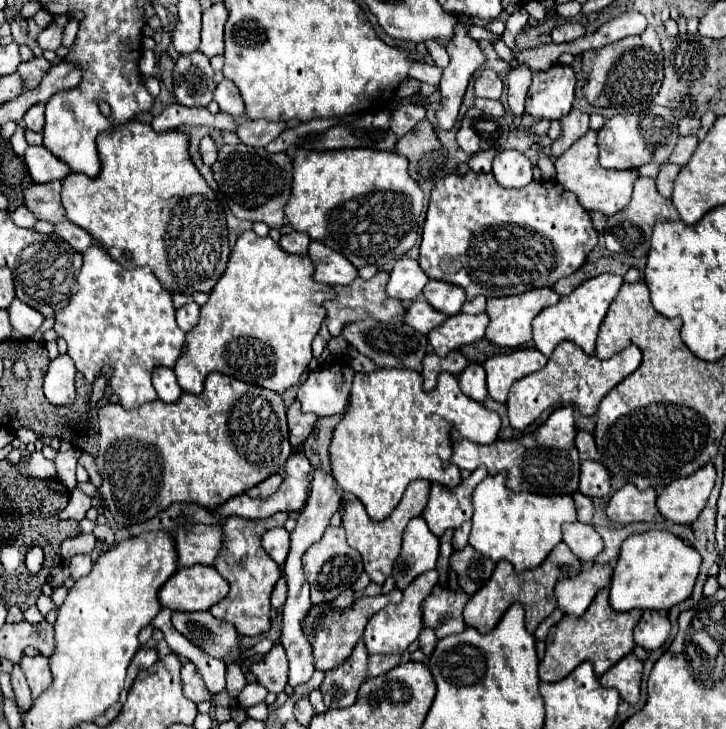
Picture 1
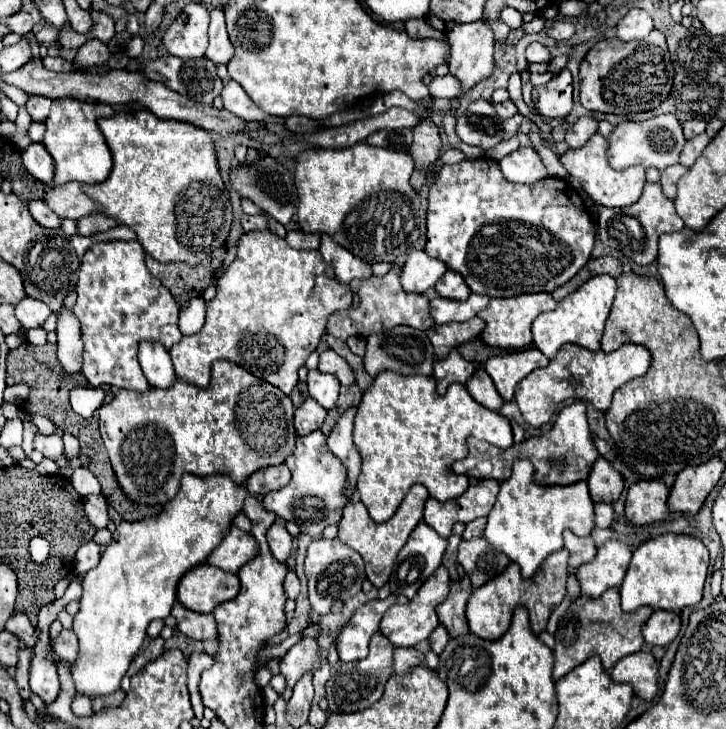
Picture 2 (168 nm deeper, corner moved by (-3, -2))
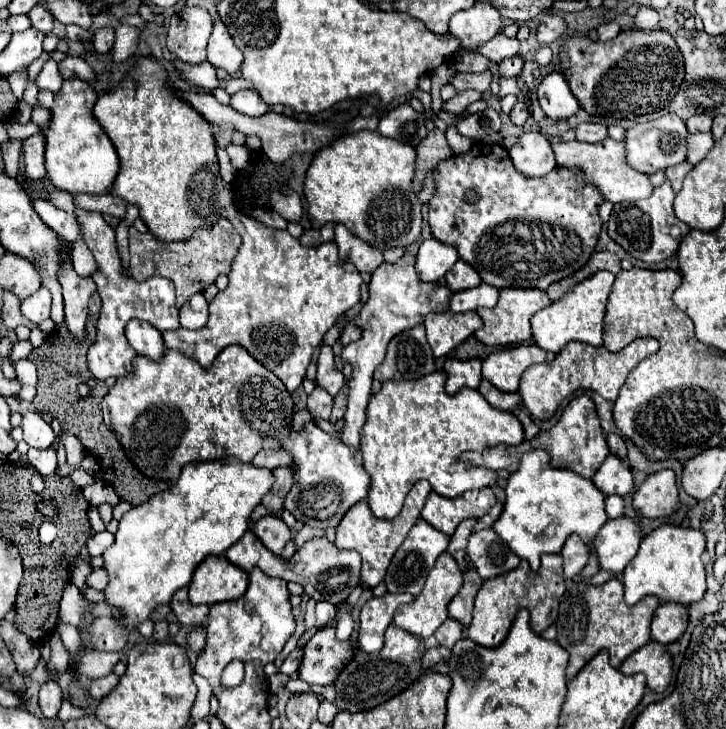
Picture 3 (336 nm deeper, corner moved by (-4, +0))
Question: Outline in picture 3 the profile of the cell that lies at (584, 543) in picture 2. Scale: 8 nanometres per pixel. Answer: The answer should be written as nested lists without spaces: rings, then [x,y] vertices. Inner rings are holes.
[[[571,535],[565,541],[561,557],[563,557],[565,579],[575,579],[581,573],[581,569],[587,565],[589,549],[587,549],[587,545],[583,545],[583,541],[577,535]]]

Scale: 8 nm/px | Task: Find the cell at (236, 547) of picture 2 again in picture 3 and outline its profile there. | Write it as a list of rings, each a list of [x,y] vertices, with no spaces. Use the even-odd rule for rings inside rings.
[[[247,531],[243,535],[243,539],[239,539],[233,547],[227,549],[225,557],[231,563],[235,563],[237,567],[241,567],[243,571],[247,571],[247,573],[257,567],[265,575],[279,577],[287,583],[289,581],[299,583],[311,599],[329,601],[333,605],[347,599],[349,593],[355,589],[355,585],[361,581],[361,575],[359,575],[361,557],[359,557],[359,553],[337,549],[331,541],[327,541],[327,537],[309,539],[301,549],[297,549],[289,559],[285,559],[285,557],[279,557],[279,555],[271,553],[267,547],[263,547],[263,543],[259,543],[259,539],[251,531]]]

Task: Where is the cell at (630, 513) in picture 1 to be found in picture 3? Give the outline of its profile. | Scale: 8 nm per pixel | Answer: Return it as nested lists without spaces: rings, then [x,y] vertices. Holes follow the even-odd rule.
[[[665,469],[649,475],[635,493],[633,507],[643,517],[667,517],[679,509],[679,491],[675,471]]]

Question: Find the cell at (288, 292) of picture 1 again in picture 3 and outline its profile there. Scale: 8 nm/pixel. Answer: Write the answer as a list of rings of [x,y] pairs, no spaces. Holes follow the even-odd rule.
[[[234,204],[221,213],[243,237],[233,259],[229,285],[209,305],[209,318],[203,329],[189,331],[179,327],[175,331],[161,331],[163,343],[197,359],[203,367],[209,367],[227,345],[243,345],[283,381],[287,391],[295,391],[303,383],[305,369],[323,335],[345,311],[359,303],[363,279],[353,263],[339,259],[333,241],[305,247],[287,231],[267,227],[237,211]]]

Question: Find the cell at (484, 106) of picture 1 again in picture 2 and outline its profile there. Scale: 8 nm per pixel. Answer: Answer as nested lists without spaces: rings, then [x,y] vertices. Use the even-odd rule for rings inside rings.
[[[512,101],[498,103],[498,105],[494,105],[494,109],[496,109],[496,113],[498,113],[500,119],[508,119],[508,117],[512,117],[514,113],[518,113],[518,109],[516,109],[516,105],[514,105]]]

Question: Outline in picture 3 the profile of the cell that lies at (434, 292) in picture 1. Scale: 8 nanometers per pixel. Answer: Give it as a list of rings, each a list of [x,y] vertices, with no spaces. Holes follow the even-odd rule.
[[[459,259],[453,265],[453,269],[445,275],[445,281],[447,281],[449,289],[453,289],[453,291],[465,291],[465,289],[477,287],[481,283],[481,277],[479,277],[479,273],[469,263],[465,263],[463,259]]]

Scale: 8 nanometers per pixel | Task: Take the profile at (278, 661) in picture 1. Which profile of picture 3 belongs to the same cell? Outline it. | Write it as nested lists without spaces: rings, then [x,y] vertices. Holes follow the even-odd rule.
[[[335,627],[319,629],[305,645],[305,657],[299,667],[299,677],[309,685],[331,685],[341,669],[353,659],[357,633],[347,641],[335,637]]]

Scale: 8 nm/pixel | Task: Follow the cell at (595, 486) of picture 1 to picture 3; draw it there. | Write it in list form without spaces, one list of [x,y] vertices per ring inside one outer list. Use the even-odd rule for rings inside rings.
[[[607,455],[599,471],[593,475],[593,483],[605,495],[627,495],[635,487],[631,469],[615,455]]]

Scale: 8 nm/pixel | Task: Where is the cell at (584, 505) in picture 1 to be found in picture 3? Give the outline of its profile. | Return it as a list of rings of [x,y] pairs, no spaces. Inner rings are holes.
[[[611,495],[605,499],[605,509],[607,509],[607,515],[609,519],[617,519],[619,515],[623,515],[623,497],[619,495]]]

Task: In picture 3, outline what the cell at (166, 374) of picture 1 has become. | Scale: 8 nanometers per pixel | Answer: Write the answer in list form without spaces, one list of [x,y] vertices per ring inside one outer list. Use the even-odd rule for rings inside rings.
[[[131,319],[131,321],[125,325],[125,335],[127,335],[129,345],[131,345],[139,355],[155,357],[155,359],[161,359],[161,357],[163,357],[165,345],[163,345],[161,333],[159,333],[155,327],[151,327],[147,321]]]

